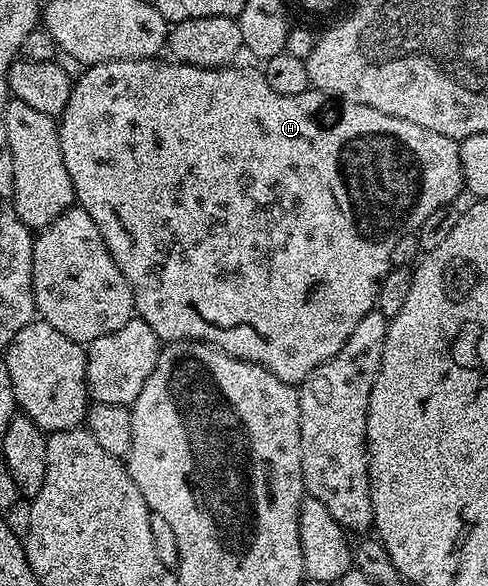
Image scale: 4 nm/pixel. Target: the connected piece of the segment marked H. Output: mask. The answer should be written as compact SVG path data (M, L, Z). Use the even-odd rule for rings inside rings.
M153 57L121 60L120 62L96 62L88 65L84 69L87 71L80 78L76 77L74 79L69 104L65 104L57 125L59 127L59 139L61 140L61 156L65 160L69 180L73 180L75 201L82 206L85 212L89 212L89 216L93 216L93 224L97 224L113 260L121 268L125 280L129 280L131 291L135 297L136 315L143 318L145 324L149 324L149 328L153 328L153 332L159 338L160 343L200 341L200 318L201 321L208 322L209 325L216 326L219 329L219 334L206 335L205 341L209 344L229 352L229 356L240 358L246 362L255 362L257 365L265 367L269 372L273 372L273 376L277 376L277 380L302 384L311 375L313 368L325 364L325 360L329 360L333 356L337 356L337 352L341 352L345 340L349 340L353 327L359 323L361 316L365 316L371 310L376 309L375 301L377 300L379 285L387 271L392 269L391 253L393 252L393 244L397 244L397 240L401 240L406 234L418 232L421 224L425 224L425 216L437 212L437 208L452 205L456 201L454 198L459 193L464 193L461 156L459 155L460 143L449 136L441 136L441 132L429 132L429 128L421 128L421 124L409 124L409 120L401 120L397 116L389 116L385 112L377 112L377 108L365 108L365 104L353 104L344 98L334 98L331 94L326 94L314 88L301 92L301 96L281 96L279 93L273 92L273 88L269 88L269 80L265 80L263 71L259 68L255 68L255 70L231 70L235 68L202 70L196 66L187 66L183 62L174 60L159 61L158 57Z

